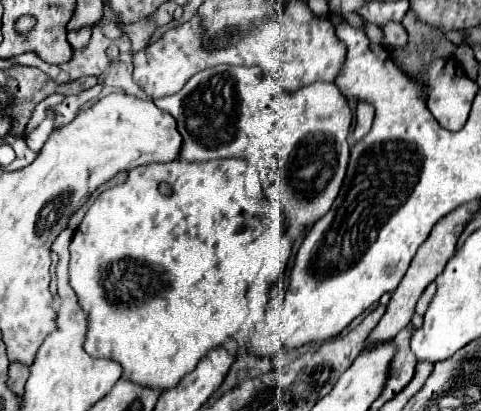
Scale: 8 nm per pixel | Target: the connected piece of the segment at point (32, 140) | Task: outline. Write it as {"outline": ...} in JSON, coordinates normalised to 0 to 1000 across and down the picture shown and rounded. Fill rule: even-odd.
{"outline":[[[98,282],[64,326],[56,326],[52,345],[56,345],[56,355],[60,355],[69,370],[81,370],[85,355],[94,350],[94,341],[102,336],[102,326],[106,326],[106,302],[110,302],[106,287],[110,287],[110,282]]]}

